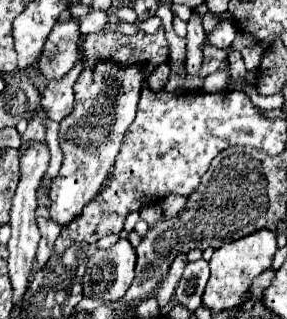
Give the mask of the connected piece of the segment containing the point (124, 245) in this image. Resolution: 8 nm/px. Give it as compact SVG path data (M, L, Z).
M119 239L111 249L99 249L87 263L83 295L105 303L119 301L135 277L133 269L135 249L127 239Z

